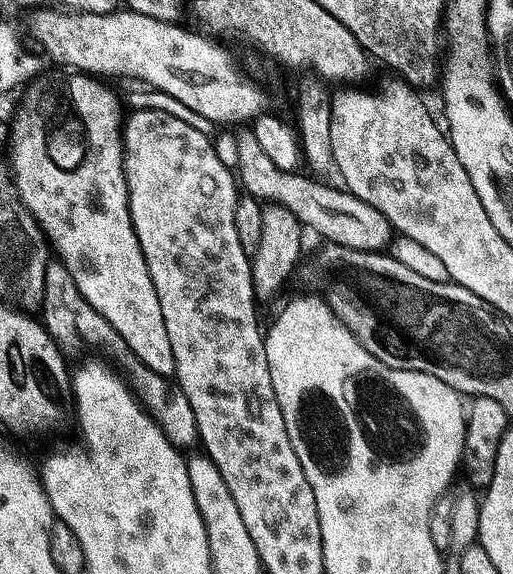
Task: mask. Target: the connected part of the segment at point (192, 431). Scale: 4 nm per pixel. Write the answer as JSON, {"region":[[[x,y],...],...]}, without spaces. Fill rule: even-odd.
{"region":[[[52,262],[48,266],[48,278],[40,316],[46,325],[47,332],[58,343],[59,348],[69,350],[69,348],[78,348],[81,344],[87,344],[90,348],[107,348],[116,359],[123,359],[122,364],[126,367],[124,376],[134,395],[138,397],[153,420],[161,426],[168,439],[179,450],[187,450],[186,448],[199,443],[196,414],[192,414],[192,406],[184,390],[179,388],[173,379],[148,370],[148,366],[144,366],[131,354],[129,346],[122,341],[118,331],[87,302],[84,294],[80,294],[72,275],[61,262]]]}

